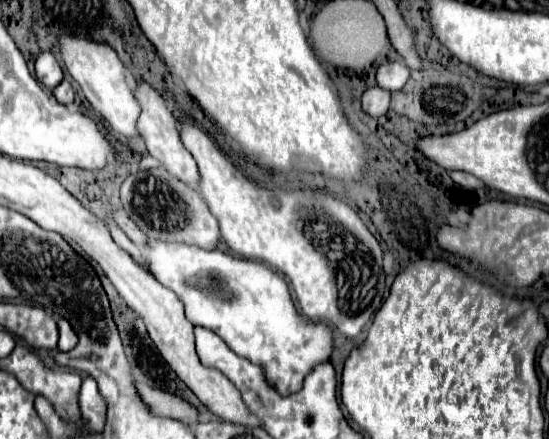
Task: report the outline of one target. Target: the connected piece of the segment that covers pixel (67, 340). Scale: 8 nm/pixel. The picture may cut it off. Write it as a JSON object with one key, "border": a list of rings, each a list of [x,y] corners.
{"border":[[[59,319],[57,325],[59,325],[59,343],[57,343],[57,347],[59,347],[59,351],[69,351],[69,347],[77,345],[77,335],[71,329],[69,321]]]}

